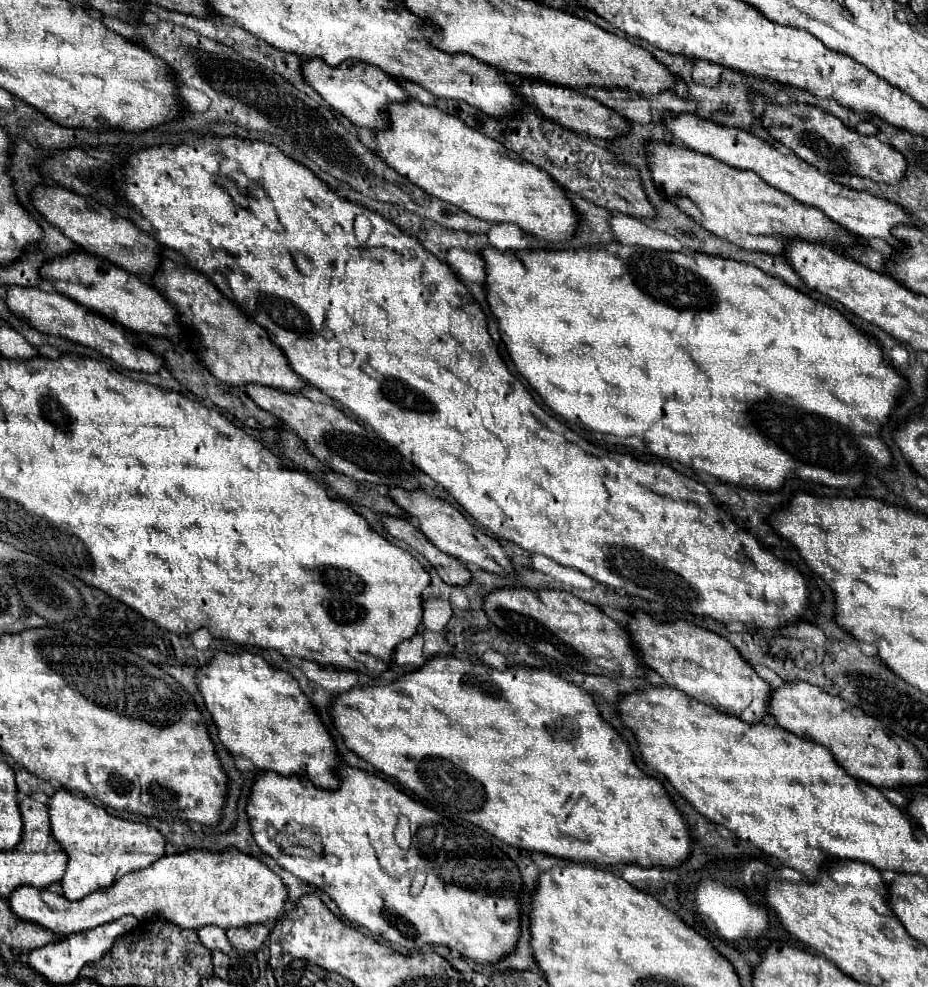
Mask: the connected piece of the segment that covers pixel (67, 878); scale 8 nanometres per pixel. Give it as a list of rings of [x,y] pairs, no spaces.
[[[59,789],[51,797],[49,815],[53,837],[69,855],[69,865],[61,885],[65,897],[71,901],[109,889],[125,873],[141,871],[165,855],[167,841],[155,827],[113,817],[103,807],[93,805],[89,799],[77,797],[65,789]]]

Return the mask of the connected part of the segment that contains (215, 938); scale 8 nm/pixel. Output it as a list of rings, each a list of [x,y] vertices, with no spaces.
[[[201,927],[199,931],[199,939],[201,939],[201,943],[207,947],[207,949],[211,949],[211,951],[215,951],[215,949],[219,949],[219,951],[223,951],[223,953],[233,953],[233,945],[227,941],[227,933],[225,933],[225,929],[221,929],[221,927]]]

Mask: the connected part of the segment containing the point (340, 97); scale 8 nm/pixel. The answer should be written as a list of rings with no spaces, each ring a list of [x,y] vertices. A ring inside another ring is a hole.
[[[307,59],[307,61],[303,61],[303,79],[311,89],[315,89],[319,93],[319,97],[329,107],[333,107],[335,111],[345,115],[351,123],[355,123],[359,127],[367,127],[367,129],[379,129],[385,125],[383,123],[383,121],[387,121],[385,109],[389,103],[409,101],[407,93],[393,81],[391,75],[387,75],[381,69],[367,65],[363,61],[355,61],[355,59],[343,61],[339,67],[329,67],[327,63],[323,63],[319,59]]]

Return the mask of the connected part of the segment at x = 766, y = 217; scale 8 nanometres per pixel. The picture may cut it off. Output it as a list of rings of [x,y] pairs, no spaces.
[[[649,141],[647,167],[653,183],[667,197],[679,197],[677,207],[689,219],[741,249],[781,255],[785,237],[805,237],[815,243],[829,241],[831,245],[853,243],[853,233],[829,221],[819,209],[807,207],[791,195],[767,185],[753,171],[733,169],[709,155],[665,141]]]

